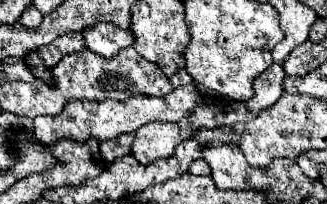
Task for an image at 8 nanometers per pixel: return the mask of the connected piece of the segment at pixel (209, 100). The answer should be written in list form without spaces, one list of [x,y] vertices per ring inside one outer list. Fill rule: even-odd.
[[[188,84],[174,88],[168,96],[130,96],[124,102],[106,100],[106,102],[88,102],[88,100],[72,100],[64,106],[64,112],[60,116],[38,116],[34,118],[34,136],[42,144],[52,144],[62,138],[98,138],[98,140],[110,140],[124,132],[136,132],[140,126],[148,122],[176,122],[184,116],[192,114],[192,108],[196,104],[218,104],[220,98],[210,94],[206,88],[200,88],[198,84]]]

